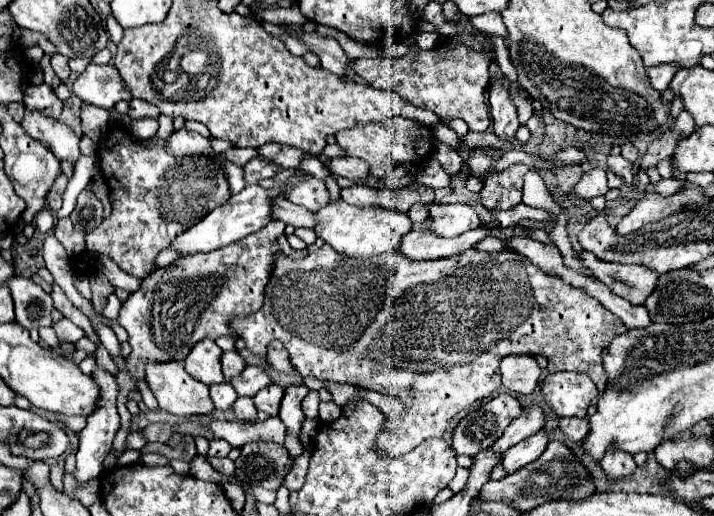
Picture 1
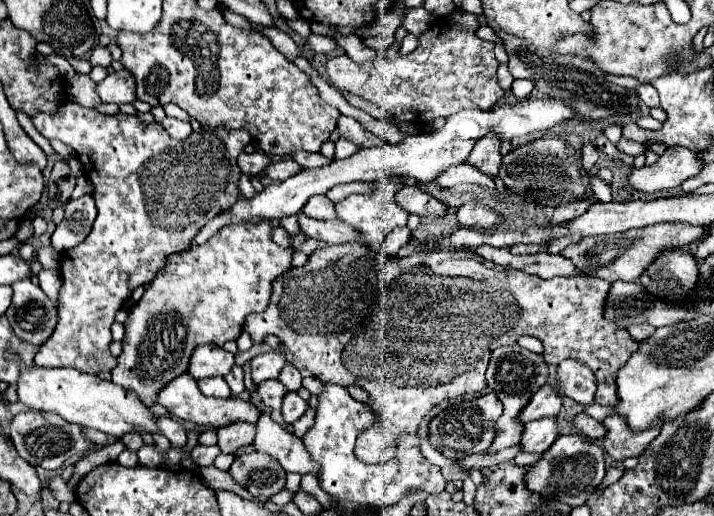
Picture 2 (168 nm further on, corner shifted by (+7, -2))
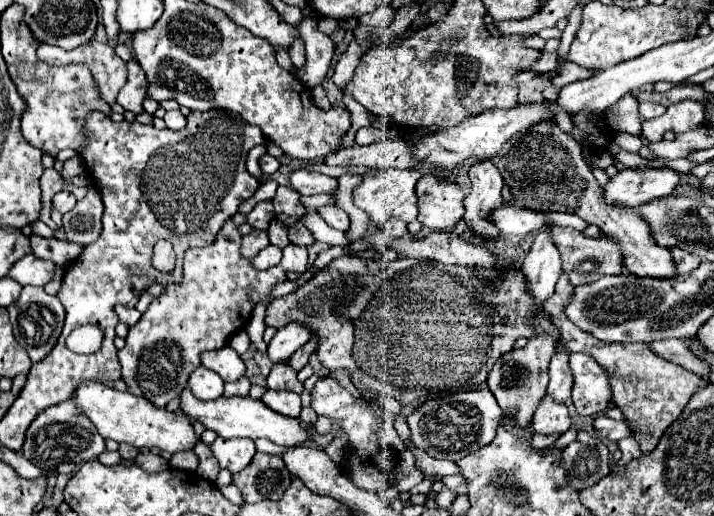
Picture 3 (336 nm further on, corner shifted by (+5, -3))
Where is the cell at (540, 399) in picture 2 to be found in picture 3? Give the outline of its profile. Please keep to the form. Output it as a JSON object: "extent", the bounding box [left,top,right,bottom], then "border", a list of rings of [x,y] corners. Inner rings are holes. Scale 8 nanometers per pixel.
{"extent":[548,342,574,402],"border":[[[560,342],[560,346],[554,352],[554,358],[550,362],[550,384],[548,384],[548,394],[556,402],[566,402],[570,398],[570,390],[574,384],[574,376],[570,374],[568,358],[570,358],[570,354],[564,350],[564,344]]]}

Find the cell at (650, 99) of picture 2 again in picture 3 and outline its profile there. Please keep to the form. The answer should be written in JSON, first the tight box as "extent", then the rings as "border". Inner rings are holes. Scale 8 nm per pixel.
{"extent":[638,102,666,122],"border":[[[642,102],[640,108],[638,108],[638,112],[640,112],[640,114],[638,114],[640,120],[646,122],[646,120],[652,120],[652,118],[656,118],[656,116],[662,116],[662,114],[666,112],[666,106],[656,104],[656,102]]]}

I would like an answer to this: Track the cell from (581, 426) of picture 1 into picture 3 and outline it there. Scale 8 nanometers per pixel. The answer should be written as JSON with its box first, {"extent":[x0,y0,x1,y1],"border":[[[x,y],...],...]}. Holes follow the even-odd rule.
{"extent":[594,416,632,442],"border":[[[598,416],[598,418],[594,418],[594,428],[596,428],[596,432],[598,432],[602,438],[614,440],[614,442],[618,442],[618,440],[622,440],[622,438],[626,438],[626,436],[632,436],[632,430],[630,430],[630,426],[628,426],[624,420],[618,422],[618,420],[612,420],[612,418],[608,418],[608,416]]]}

